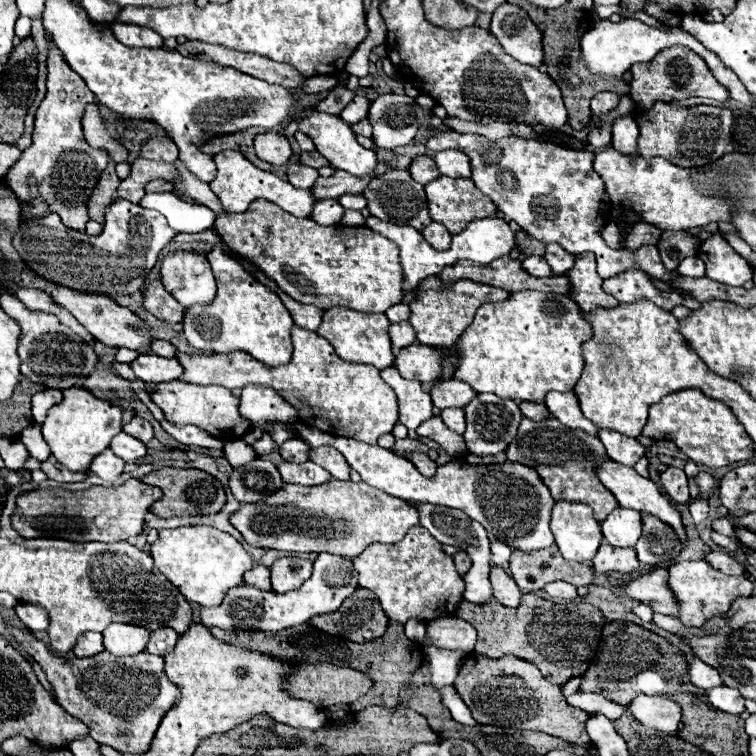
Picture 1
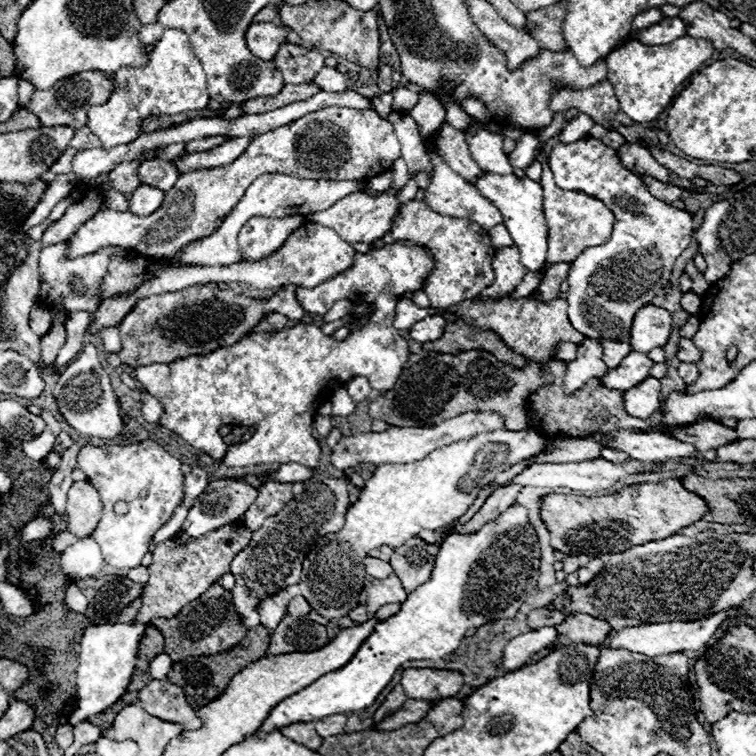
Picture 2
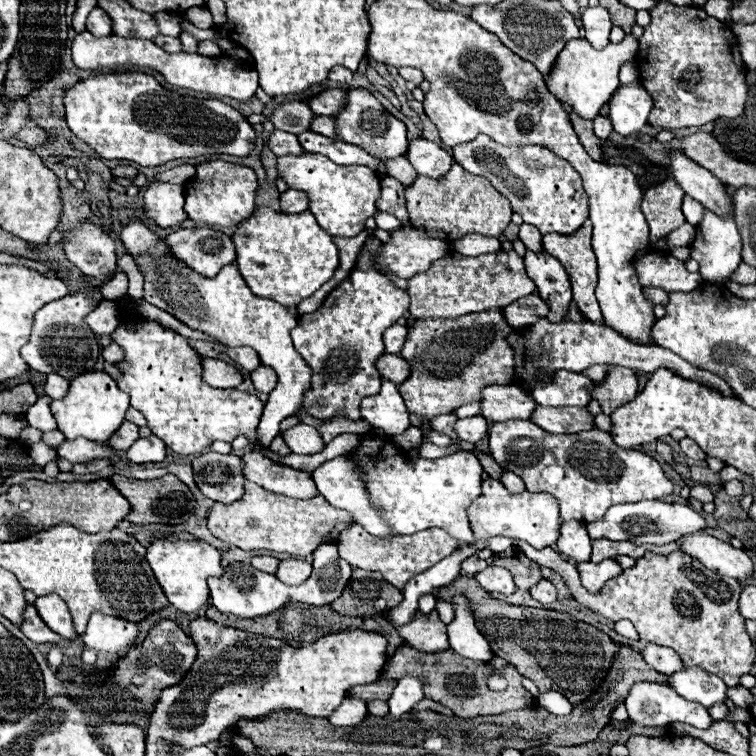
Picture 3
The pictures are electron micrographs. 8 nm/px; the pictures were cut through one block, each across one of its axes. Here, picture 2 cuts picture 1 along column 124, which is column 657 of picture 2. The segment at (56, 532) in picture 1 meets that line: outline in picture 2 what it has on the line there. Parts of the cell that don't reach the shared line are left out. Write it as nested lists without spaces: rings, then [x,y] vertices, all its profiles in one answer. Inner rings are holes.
[[[680,480],[630,484],[608,496],[572,496],[548,494],[542,496],[540,516],[550,532],[550,544],[568,556],[578,554],[614,554],[632,546],[664,540],[680,528],[694,524],[706,512],[704,500],[688,492]]]

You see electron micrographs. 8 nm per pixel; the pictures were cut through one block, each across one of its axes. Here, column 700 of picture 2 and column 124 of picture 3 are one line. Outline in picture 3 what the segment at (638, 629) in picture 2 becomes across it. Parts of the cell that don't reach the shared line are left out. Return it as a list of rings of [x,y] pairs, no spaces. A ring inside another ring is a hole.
[[[92,612],[82,642],[96,652],[122,652],[134,646],[138,628],[134,622]]]

